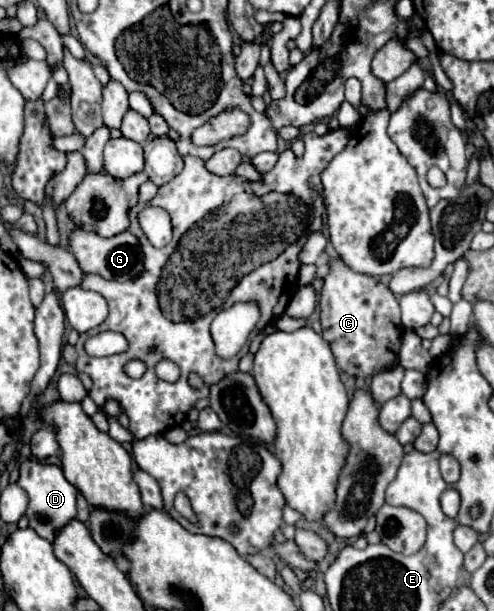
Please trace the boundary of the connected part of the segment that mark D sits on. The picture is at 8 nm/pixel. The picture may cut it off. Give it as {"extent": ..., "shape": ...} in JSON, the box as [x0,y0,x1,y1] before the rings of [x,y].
{"extent":[18,460,78,542],"shape":[[[26,460],[20,466],[18,486],[24,488],[28,492],[28,496],[30,496],[28,510],[26,510],[28,526],[38,536],[54,542],[54,538],[60,532],[60,528],[64,528],[64,524],[68,524],[68,520],[76,518],[76,496],[78,496],[78,490],[64,478],[64,474],[62,474],[62,470],[58,466],[42,466],[36,460]]]}

